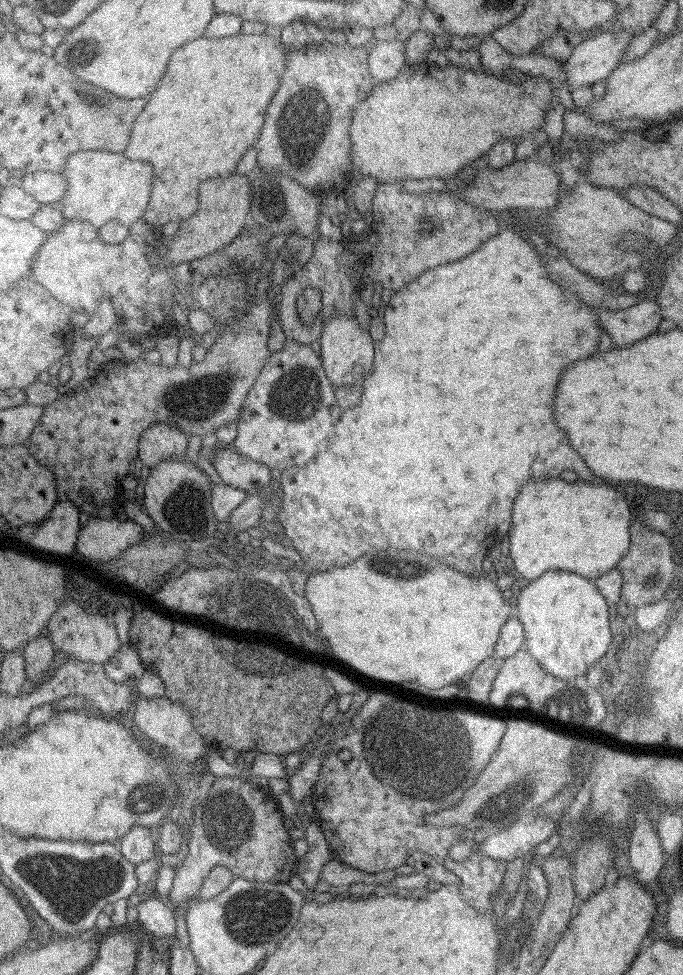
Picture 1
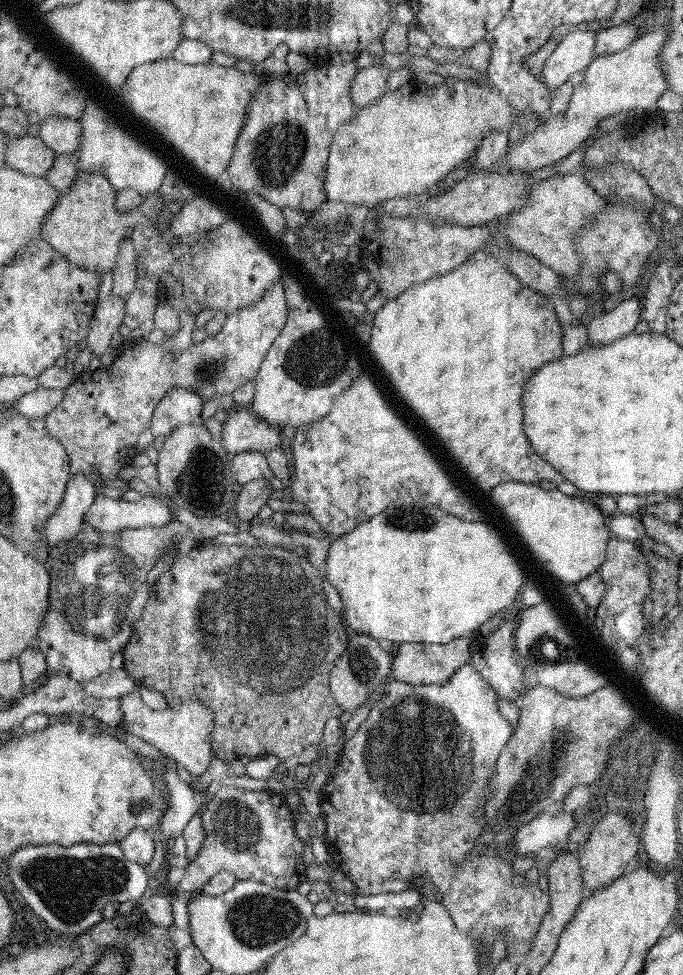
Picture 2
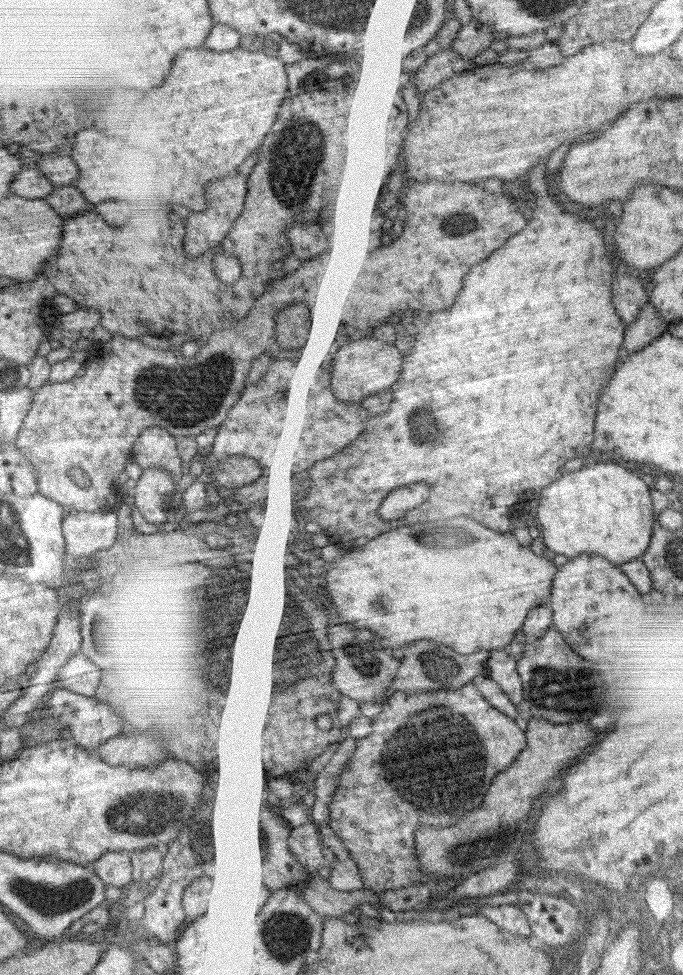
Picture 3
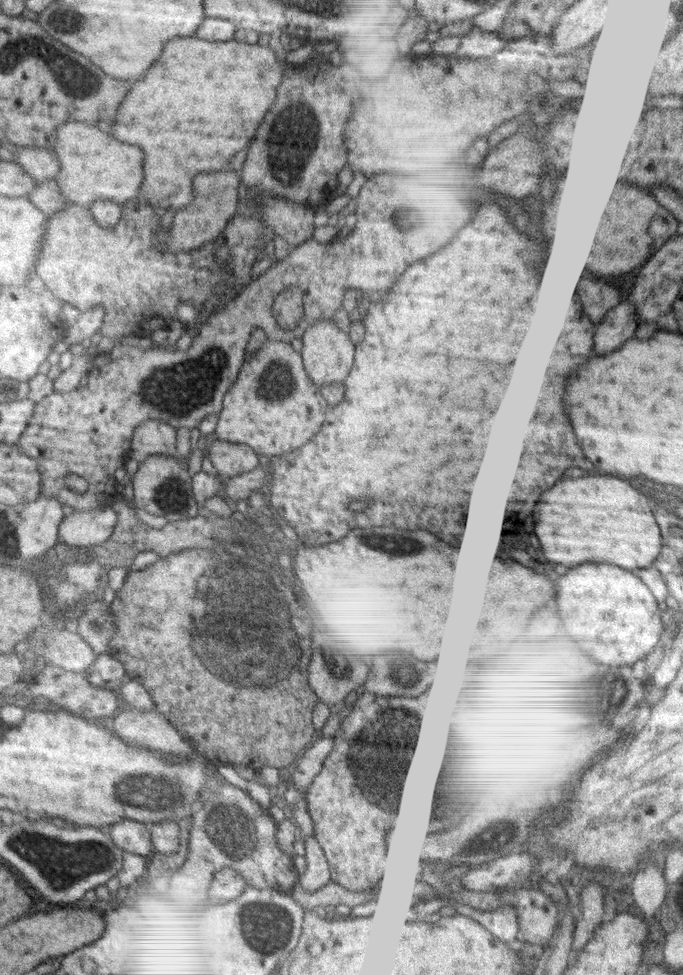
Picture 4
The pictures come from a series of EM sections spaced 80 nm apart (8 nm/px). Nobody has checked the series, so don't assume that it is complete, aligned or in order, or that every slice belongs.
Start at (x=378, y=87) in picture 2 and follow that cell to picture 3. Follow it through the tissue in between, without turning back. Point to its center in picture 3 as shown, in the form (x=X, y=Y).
(x=442, y=66)

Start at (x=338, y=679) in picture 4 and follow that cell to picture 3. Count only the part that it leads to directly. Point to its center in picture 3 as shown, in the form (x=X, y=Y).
(x=364, y=670)

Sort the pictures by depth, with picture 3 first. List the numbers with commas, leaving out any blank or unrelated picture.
3, 4, 1, 2

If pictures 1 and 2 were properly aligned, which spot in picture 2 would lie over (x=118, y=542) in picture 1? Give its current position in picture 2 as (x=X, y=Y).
(x=132, y=522)

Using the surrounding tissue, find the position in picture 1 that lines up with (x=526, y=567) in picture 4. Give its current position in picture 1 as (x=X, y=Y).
(x=501, y=584)

